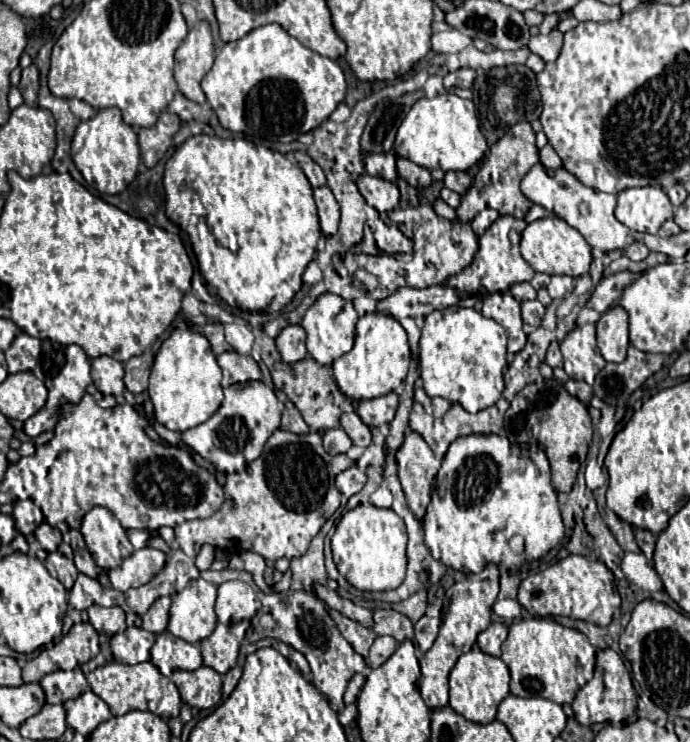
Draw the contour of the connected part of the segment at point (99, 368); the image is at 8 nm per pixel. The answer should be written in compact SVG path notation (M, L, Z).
M110 356L94 358L92 360L92 382L102 394L124 396L130 406L133 406L141 415L146 414L144 408L136 404L134 396L124 386L124 366L122 366L122 362L118 362Z

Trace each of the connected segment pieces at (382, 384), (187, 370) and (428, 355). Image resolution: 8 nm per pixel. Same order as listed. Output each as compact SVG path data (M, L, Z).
M372 312L364 314L358 320L354 348L348 354L334 360L332 372L342 394L346 394L352 400L370 400L396 390L408 374L408 364L410 346L406 330L392 316Z
M176 328L156 352L156 360L150 372L148 394L154 404L156 420L174 432L184 432L206 422L224 400L220 380L222 370L216 364L210 342L198 332Z
M474 308L434 310L426 316L420 338L420 378L426 394L460 404L466 412L494 406L504 392L506 332Z

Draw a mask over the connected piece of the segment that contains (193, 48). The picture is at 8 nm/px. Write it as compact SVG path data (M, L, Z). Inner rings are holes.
M198 20L174 54L174 78L178 82L178 90L186 94L186 98L204 104L206 96L200 88L200 80L208 74L212 64L214 44L210 24L206 20Z

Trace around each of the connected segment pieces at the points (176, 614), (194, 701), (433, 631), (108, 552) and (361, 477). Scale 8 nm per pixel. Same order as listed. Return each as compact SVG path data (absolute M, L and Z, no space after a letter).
M204 578L190 582L190 586L172 596L168 630L192 644L208 638L216 626L214 602L216 584Z
M200 666L198 670L174 670L170 680L178 686L182 702L196 708L214 708L222 700L222 676L208 668Z
M422 616L416 624L416 644L422 652L428 652L430 646L434 644L438 630L440 630L440 618L430 618L430 616Z
M106 508L90 510L82 520L80 532L84 534L86 546L94 562L104 570L118 566L134 552L128 532L122 528L118 518Z
M352 466L352 468L344 470L344 472L338 474L338 478L336 478L336 486L338 486L338 490L340 490L346 498L350 498L350 496L354 496L356 492L360 492L360 490L364 488L364 484L366 484L366 474L364 474L358 466Z

